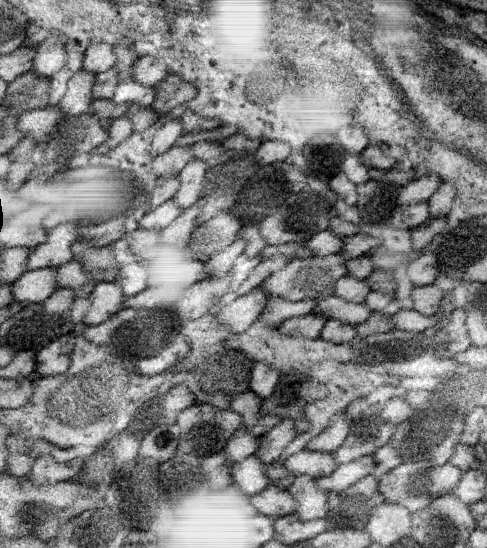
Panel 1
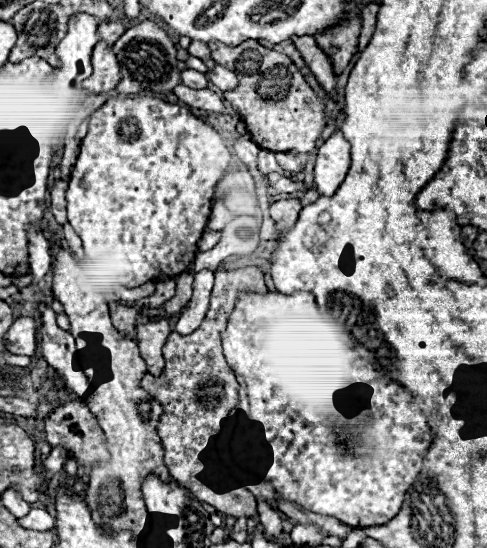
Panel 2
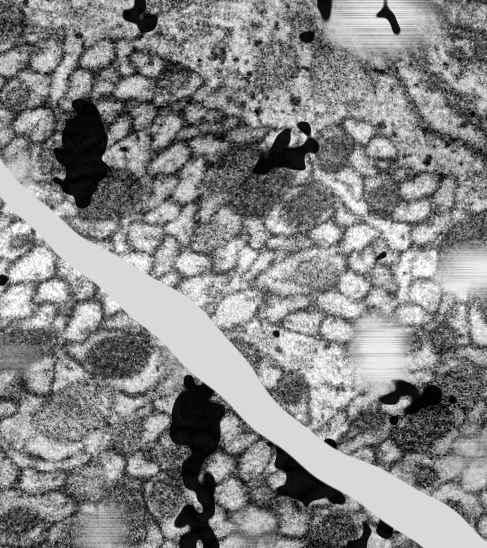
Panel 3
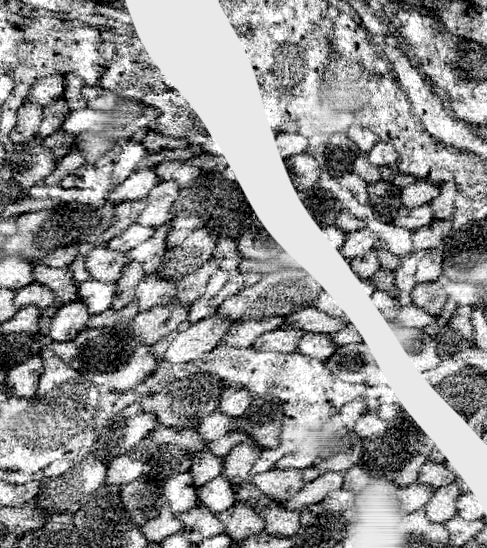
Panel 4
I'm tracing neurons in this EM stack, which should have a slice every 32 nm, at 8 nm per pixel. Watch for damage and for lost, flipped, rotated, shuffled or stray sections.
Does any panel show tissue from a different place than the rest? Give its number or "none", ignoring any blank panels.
2

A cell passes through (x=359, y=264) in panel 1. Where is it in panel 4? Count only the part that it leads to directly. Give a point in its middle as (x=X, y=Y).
(x=365, y=267)

